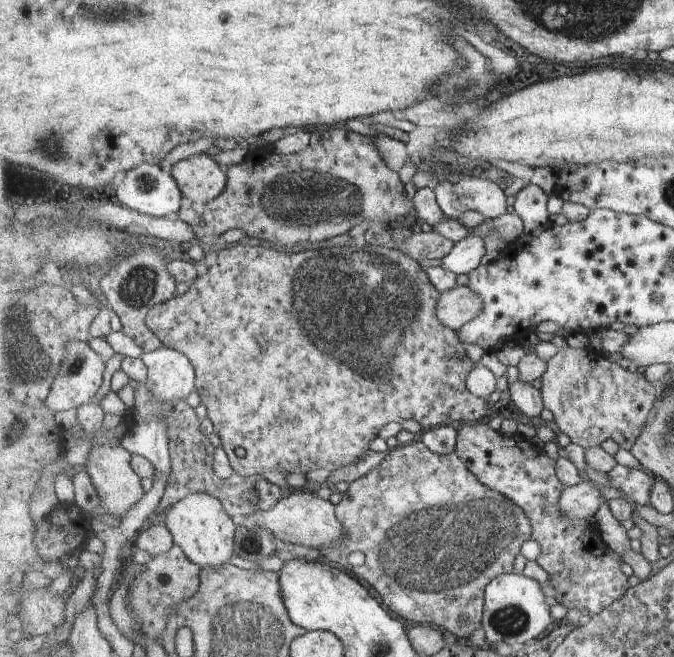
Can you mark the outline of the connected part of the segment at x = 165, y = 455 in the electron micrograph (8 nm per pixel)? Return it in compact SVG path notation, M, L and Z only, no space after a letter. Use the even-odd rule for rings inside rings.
M155 416L151 421L136 424L119 443L129 453L145 456L151 461L156 473L166 477L171 474L167 421L167 418Z

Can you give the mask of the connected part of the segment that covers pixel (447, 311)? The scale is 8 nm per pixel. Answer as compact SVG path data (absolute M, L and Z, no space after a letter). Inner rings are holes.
M463 285L442 293L437 314L446 327L459 332L483 311L483 297L469 285Z

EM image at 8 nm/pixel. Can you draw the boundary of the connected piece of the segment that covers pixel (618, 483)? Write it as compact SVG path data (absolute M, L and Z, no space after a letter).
M617 465L607 478L611 487L616 488L625 496L631 498L637 507L650 504L654 476L641 466L631 469Z

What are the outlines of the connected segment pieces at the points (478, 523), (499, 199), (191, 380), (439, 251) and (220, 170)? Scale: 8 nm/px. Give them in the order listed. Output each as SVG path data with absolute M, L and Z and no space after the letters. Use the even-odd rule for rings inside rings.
M418 439L408 445L396 446L376 460L366 475L351 482L336 505L336 515L344 524L345 536L339 543L319 549L327 561L337 562L346 573L353 572L356 578L366 580L397 616L417 624L449 628L446 633L459 636L459 640L471 640L469 636L473 630L482 633L488 584L503 573L513 573L513 562L521 556L521 548L534 540L534 530L524 508L509 496L484 485L456 451L436 454ZM357 550L364 553L365 560L362 565L352 566L349 556ZM461 616L471 616L467 620L473 620L475 624L464 623Z
M459 174L455 178L440 176L435 186L438 203L446 217L461 220L469 211L496 219L507 212L507 196L504 187L493 179L477 175Z
M162 344L139 358L147 365L145 383L159 404L175 406L195 391L195 368L185 354Z
M431 230L428 233L421 231L411 234L403 245L396 246L396 248L418 260L427 256L442 259L451 254L456 243Z
M198 153L173 165L173 176L180 184L183 195L191 201L206 205L214 201L226 189L228 183L227 166L222 166L207 153Z

